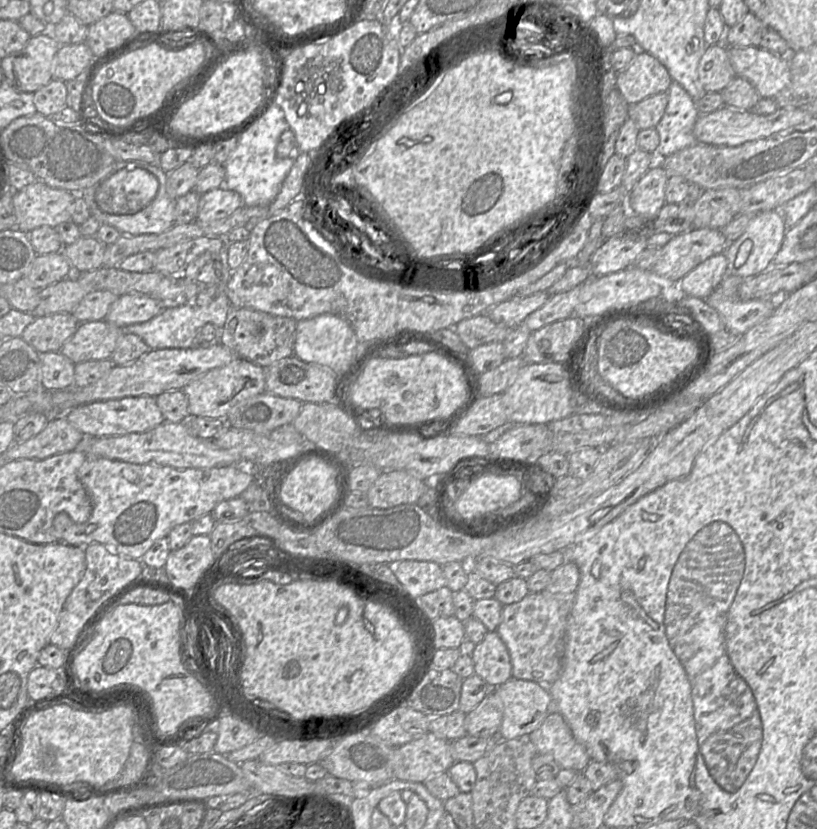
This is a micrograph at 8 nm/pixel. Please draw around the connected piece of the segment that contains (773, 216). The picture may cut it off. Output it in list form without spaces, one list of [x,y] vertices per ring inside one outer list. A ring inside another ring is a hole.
[[[779,210],[763,211],[755,215],[743,234],[729,243],[723,252],[727,259],[726,276],[735,276],[743,280],[756,276],[771,267],[771,262],[780,250],[786,226]]]

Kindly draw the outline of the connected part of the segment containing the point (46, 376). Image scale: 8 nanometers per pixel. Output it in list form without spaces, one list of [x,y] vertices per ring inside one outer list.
[[[60,351],[41,354],[41,388],[62,390],[74,386],[75,364]]]

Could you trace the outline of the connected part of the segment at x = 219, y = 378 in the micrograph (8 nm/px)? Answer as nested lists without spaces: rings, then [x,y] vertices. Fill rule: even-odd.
[[[236,357],[224,366],[207,371],[182,390],[188,398],[190,416],[224,420],[228,412],[237,404],[266,391],[265,369],[249,360]]]

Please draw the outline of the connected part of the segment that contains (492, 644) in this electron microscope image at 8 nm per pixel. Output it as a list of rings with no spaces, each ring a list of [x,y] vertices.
[[[488,631],[471,655],[474,673],[492,689],[512,677],[512,664],[508,649],[496,631]]]

